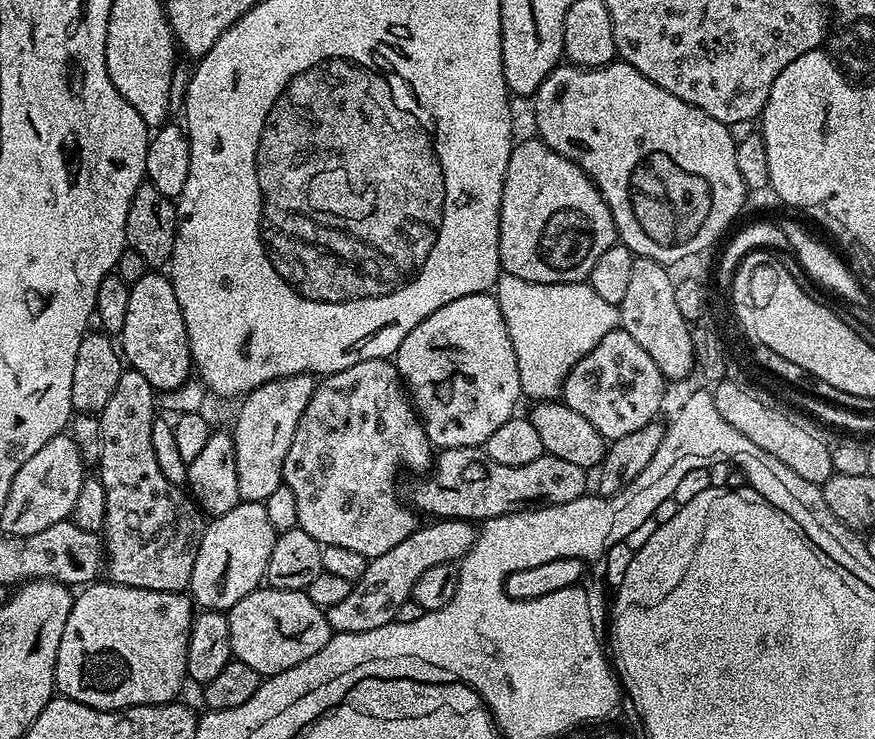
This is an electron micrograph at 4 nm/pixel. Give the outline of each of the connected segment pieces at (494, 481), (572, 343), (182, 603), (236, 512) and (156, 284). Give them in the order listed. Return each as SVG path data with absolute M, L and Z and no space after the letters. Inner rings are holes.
M483 447L478 448L445 448L435 457L434 467L427 473L426 479L420 478L412 488L411 503L421 513L429 512L429 517L441 520L467 520L483 522L493 520L495 516L505 516L511 512L527 510L533 506L549 504L565 504L574 502L574 498L585 495L590 488L589 473L582 466L573 466L562 458L554 458L547 454L534 458L527 466L501 466L494 462Z
M504 272L496 279L494 295L498 306L502 310L502 318L506 318L506 330L510 334L510 342L514 346L514 354L518 358L518 378L520 390L525 397L533 396L533 401L555 401L561 395L564 380L570 370L606 334L620 328L620 309L617 305L605 302L587 282L578 284L539 284L526 282L526 278L514 278L514 274Z
M93 582L83 589L84 592L72 601L70 618L66 618L66 630L62 630L62 642L58 646L58 658L56 659L56 688L59 695L68 697L74 702L82 702L91 708L97 708L103 712L119 712L122 708L133 708L143 704L171 704L177 699L180 687L186 684L188 671L186 670L186 654L188 643L192 633L192 618L194 604L184 592L159 592L158 590L142 590L131 588L111 582Z
M258 500L239 502L226 514L211 517L204 526L202 542L198 546L198 558L194 558L194 574L190 585L191 599L204 610L227 610L242 602L246 594L265 583L270 550L274 550L277 535L274 526L270 526L270 514L266 514L266 506Z
M149 270L142 278L138 278L138 282L130 285L130 303L126 309L126 322L118 333L118 348L127 367L142 374L142 378L146 378L146 382L150 382L157 393L182 387L193 375L192 351L186 334L186 322L182 318L182 306L178 306L178 298L174 298L174 286L163 271Z

